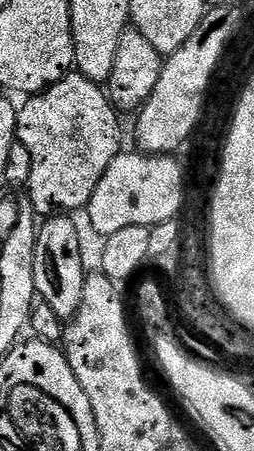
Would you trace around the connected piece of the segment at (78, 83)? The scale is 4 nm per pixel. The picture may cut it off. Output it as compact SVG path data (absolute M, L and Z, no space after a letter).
M73 71L25 102L17 113L16 138L29 149L33 161L27 195L36 214L47 217L58 211L73 213L86 208L110 162L123 151L118 110L108 92Z

